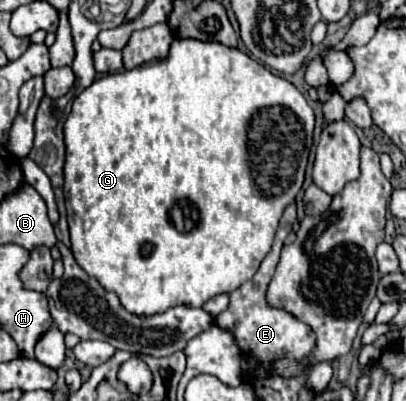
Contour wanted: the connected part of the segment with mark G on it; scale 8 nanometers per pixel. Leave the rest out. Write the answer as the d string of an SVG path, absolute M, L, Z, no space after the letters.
M181 40L171 44L167 58L137 66L133 70L101 76L93 86L85 88L75 100L71 114L63 124L65 136L65 206L71 234L71 252L77 264L101 286L117 294L121 306L131 314L159 314L173 306L203 306L209 298L233 292L243 282L253 278L261 260L269 254L273 236L283 210L295 200L301 190L309 148L313 142L315 114L305 96L285 78L273 76L263 64L253 62L237 48L227 48L219 42Z

